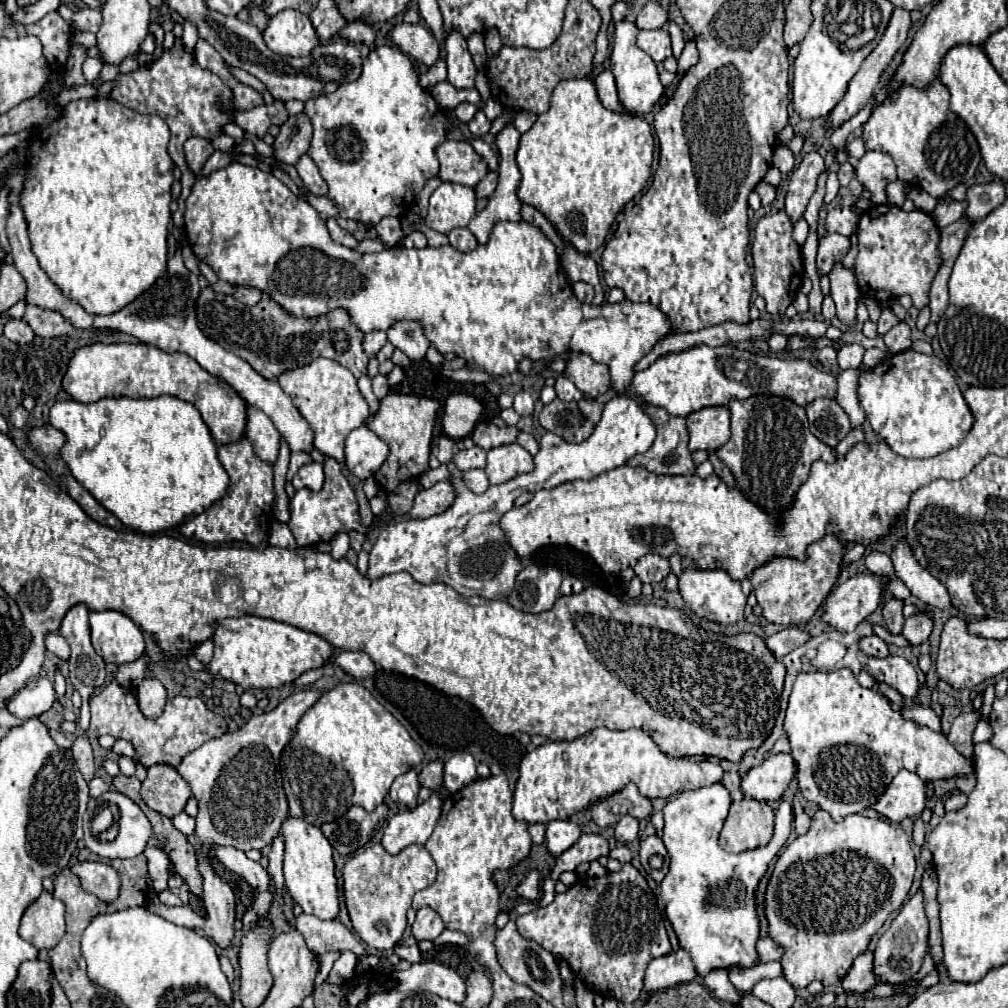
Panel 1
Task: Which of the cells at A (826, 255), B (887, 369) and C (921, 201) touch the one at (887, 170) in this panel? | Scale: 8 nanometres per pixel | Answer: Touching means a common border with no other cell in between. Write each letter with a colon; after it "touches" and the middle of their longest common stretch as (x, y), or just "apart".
A: apart
B: apart
C: apart

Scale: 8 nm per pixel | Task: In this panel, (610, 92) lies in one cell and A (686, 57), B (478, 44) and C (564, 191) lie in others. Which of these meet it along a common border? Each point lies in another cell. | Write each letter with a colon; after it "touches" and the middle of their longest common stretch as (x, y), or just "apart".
A: apart
B: apart
C: touches (600, 100)

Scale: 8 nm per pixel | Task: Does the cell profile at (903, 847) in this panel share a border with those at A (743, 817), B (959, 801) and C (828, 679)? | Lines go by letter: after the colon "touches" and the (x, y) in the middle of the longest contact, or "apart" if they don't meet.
A: apart
B: apart
C: touches (833, 818)

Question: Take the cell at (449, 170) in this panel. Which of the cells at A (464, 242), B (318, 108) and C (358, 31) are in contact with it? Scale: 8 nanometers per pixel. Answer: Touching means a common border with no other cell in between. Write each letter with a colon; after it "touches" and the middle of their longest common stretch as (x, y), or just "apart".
A: apart
B: touches (438, 147)
C: apart

